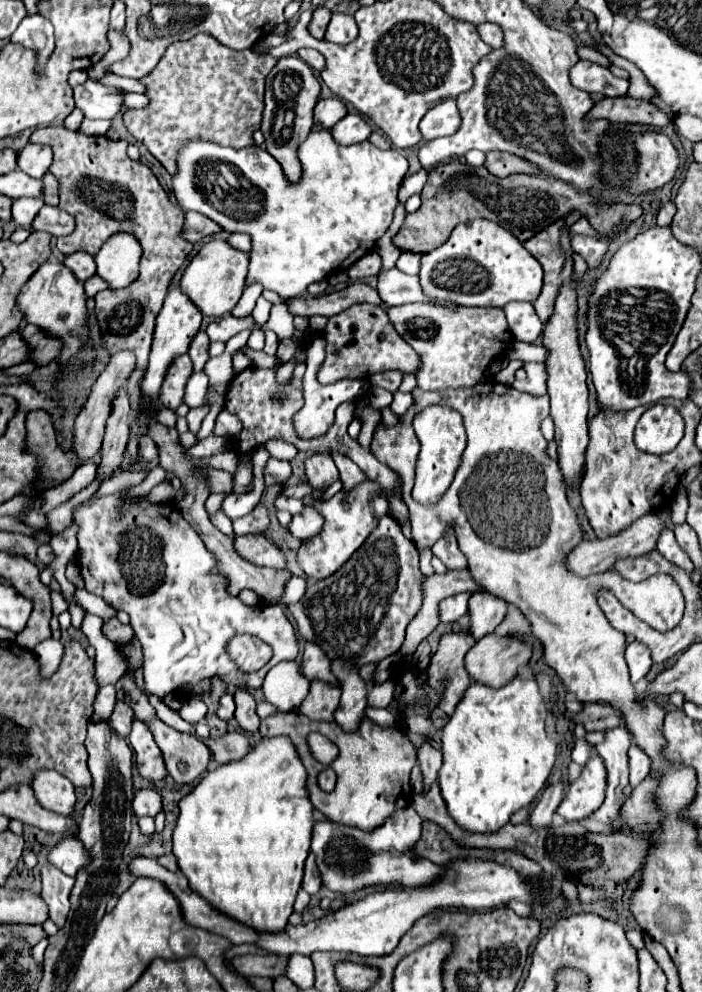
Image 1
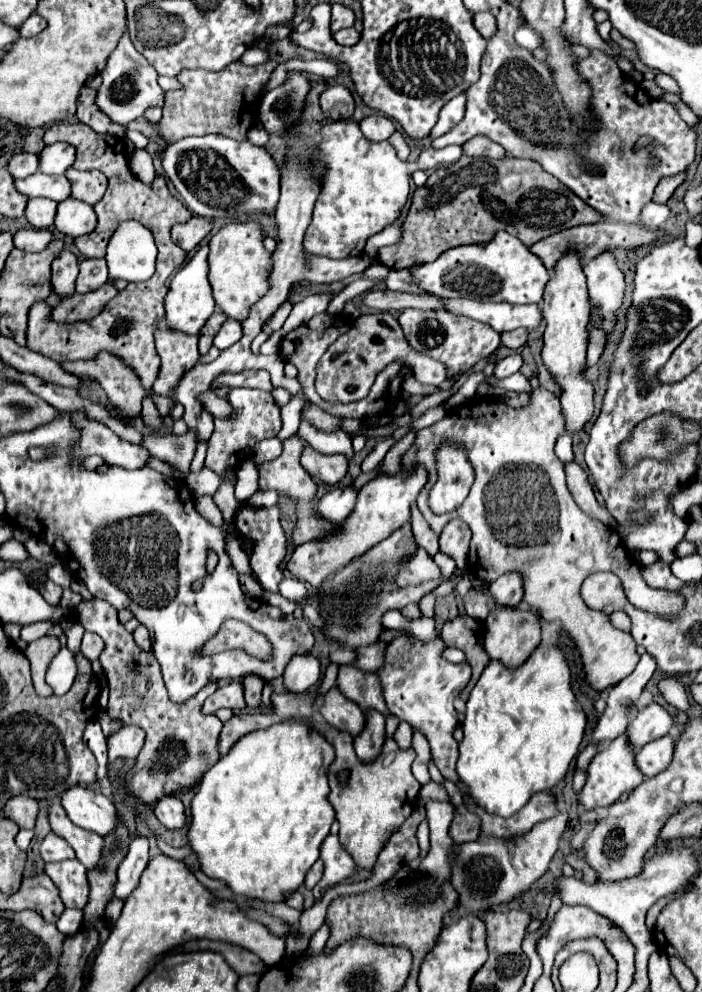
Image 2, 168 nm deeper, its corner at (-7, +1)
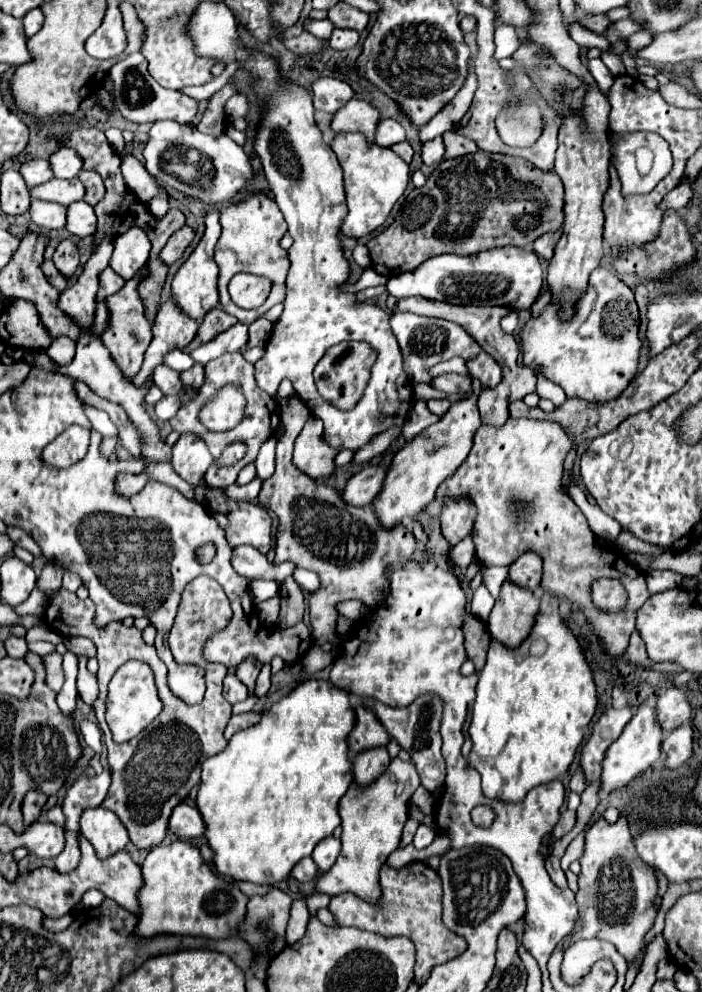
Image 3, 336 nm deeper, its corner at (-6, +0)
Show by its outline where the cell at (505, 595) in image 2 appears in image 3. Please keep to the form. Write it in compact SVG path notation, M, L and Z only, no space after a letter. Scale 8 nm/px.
M533 551L523 553L509 567L509 581L515 581L515 585L523 585L525 589L537 591L541 585L541 575L543 575L543 559Z

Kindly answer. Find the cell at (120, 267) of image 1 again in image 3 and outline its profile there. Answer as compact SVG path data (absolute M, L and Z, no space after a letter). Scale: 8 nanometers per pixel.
M133 225L123 235L115 237L115 251L109 265L121 277L131 279L137 275L139 269L145 267L149 253L151 253L151 241L145 229L139 229L137 225Z

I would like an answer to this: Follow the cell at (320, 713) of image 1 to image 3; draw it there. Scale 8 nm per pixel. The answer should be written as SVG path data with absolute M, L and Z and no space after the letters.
M361 705L357 707L355 713L357 713L357 725L355 725L355 729L351 731L351 737L349 737L351 757L361 753L361 751L367 751L367 749L387 747L391 737L383 729L383 725L375 717L375 713L371 709L361 707Z

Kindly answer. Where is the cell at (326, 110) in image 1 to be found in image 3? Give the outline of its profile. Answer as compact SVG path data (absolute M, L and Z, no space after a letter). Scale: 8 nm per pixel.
M319 77L311 83L311 91L313 107L325 113L335 113L335 109L341 109L353 97L353 89L335 77Z

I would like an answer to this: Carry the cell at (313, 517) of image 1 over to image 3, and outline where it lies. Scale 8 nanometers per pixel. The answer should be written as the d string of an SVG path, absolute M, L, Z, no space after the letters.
M373 463L363 467L357 475L353 475L343 491L343 499L349 505L367 505L371 503L379 491L383 489L383 481L389 467L383 463Z

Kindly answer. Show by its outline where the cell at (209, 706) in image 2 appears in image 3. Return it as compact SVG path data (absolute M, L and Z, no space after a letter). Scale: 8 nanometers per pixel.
M229 673L225 679L223 679L223 697L229 701L229 703L237 703L237 701L243 701L249 697L249 689L233 675Z

